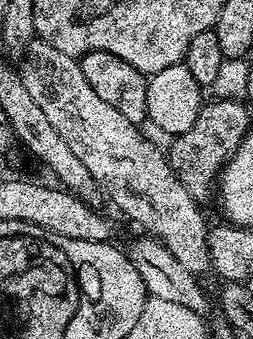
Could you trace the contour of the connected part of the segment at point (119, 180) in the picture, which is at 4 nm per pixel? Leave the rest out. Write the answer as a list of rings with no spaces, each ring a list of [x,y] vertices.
[[[34,38],[29,44],[24,55],[20,56],[19,74],[27,93],[35,100],[35,105],[43,109],[47,116],[47,121],[51,121],[51,126],[55,128],[55,133],[67,141],[71,153],[87,165],[87,173],[95,177],[98,188],[102,192],[109,194],[109,199],[130,219],[133,223],[138,223],[142,227],[142,232],[148,233],[158,243],[162,243],[169,250],[171,257],[183,265],[193,275],[204,276],[204,271],[210,270],[209,262],[209,233],[210,224],[205,224],[205,215],[200,211],[198,200],[193,199],[181,181],[177,179],[177,174],[171,169],[166,152],[161,151],[141,132],[142,128],[136,123],[127,121],[119,109],[114,109],[112,105],[107,105],[95,94],[95,89],[91,89],[87,77],[83,77],[83,69],[80,62],[74,56],[67,53],[59,53],[55,45],[47,41]]]

